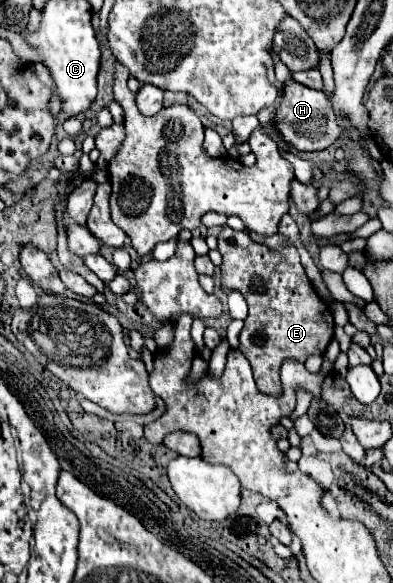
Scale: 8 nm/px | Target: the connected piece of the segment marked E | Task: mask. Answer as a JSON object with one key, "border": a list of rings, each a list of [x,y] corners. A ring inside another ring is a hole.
{"border":[[[223,226],[219,234],[219,252],[223,256],[223,292],[229,294],[237,290],[249,304],[249,316],[245,318],[245,326],[239,336],[239,350],[251,362],[259,392],[279,396],[283,390],[279,380],[279,368],[283,360],[293,358],[305,362],[313,354],[325,354],[325,348],[333,338],[333,314],[317,296],[299,262],[299,252],[293,246],[275,252],[265,244],[253,242],[245,230],[237,232],[229,226]]]}

